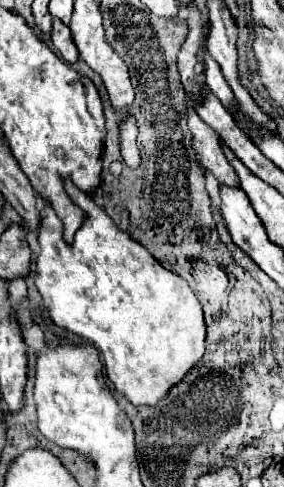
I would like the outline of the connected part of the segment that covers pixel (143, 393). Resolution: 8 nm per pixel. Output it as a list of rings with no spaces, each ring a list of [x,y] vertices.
[[[66,180],[66,192],[68,192],[68,196],[72,198],[72,202],[78,206],[78,208],[82,208],[84,210],[84,214],[86,214],[86,220],[82,222],[82,226],[78,228],[78,232],[76,232],[76,238],[74,238],[74,242],[72,244],[66,244],[64,242],[64,238],[62,238],[62,222],[56,218],[56,214],[52,212],[52,206],[46,202],[46,200],[42,200],[42,210],[40,210],[40,226],[38,226],[38,244],[40,244],[40,254],[38,254],[38,258],[36,258],[36,288],[38,288],[38,292],[40,292],[40,296],[42,296],[42,300],[44,300],[44,306],[48,308],[48,314],[50,314],[50,320],[56,324],[56,326],[60,326],[60,328],[66,328],[66,330],[70,330],[70,332],[74,332],[74,334],[78,334],[78,336],[82,336],[82,338],[86,338],[102,356],[104,356],[104,362],[106,362],[106,374],[108,374],[108,378],[110,378],[110,382],[114,384],[114,388],[116,388],[116,392],[118,394],[122,394],[126,400],[130,400],[132,404],[154,404],[154,402],[158,402],[162,396],[166,396],[166,392],[168,392],[168,388],[170,388],[170,384],[176,384],[178,380],[182,380],[182,376],[202,358],[202,354],[204,354],[204,338],[206,338],[206,326],[204,326],[204,318],[202,318],[202,308],[200,308],[200,302],[196,300],[196,296],[194,296],[194,292],[190,290],[190,286],[188,286],[188,282],[184,280],[184,278],[178,278],[178,274],[174,274],[174,272],[170,272],[170,270],[166,270],[166,268],[162,268],[160,266],[160,262],[142,246],[142,244],[138,244],[136,240],[132,240],[126,232],[122,232],[122,230],[118,230],[116,228],[116,224],[112,222],[112,218],[84,192],[84,190],[80,190],[80,188],[76,188],[74,184],[72,184],[72,180]]]

